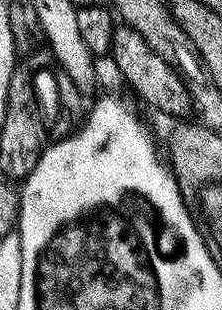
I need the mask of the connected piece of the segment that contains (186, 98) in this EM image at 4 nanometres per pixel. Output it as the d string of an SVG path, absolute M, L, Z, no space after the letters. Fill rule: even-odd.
M126 25L116 26L111 32L109 55L119 70L119 75L139 94L143 103L148 103L163 115L183 115L192 110L191 93L188 84L181 78L171 64L166 63L133 28Z

